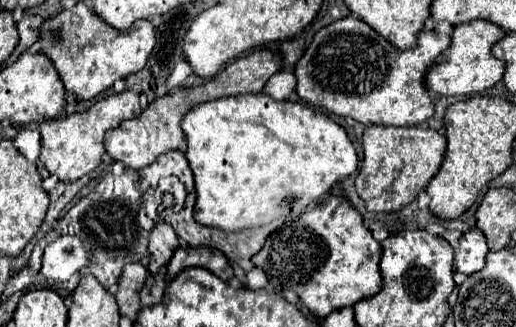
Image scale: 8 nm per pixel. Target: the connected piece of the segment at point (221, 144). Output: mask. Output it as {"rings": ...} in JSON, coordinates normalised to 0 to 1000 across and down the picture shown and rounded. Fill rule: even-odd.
{"rings":[[[510,284],[390,315],[355,358],[351,394],[362,425],[359,480],[382,578],[374,664],[390,688],[432,706],[471,706],[483,694],[510,694],[533,670],[572,670],[649,560],[684,535],[696,505],[692,462],[669,394],[641,370],[630,339],[610,339],[587,315],[533,309]]]}

